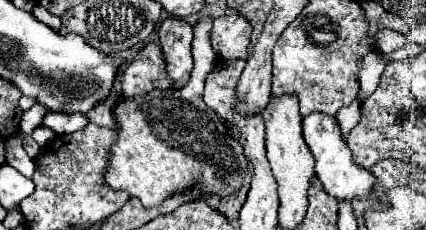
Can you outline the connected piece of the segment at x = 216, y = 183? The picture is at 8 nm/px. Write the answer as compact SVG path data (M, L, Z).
M202 16L200 22L194 24L194 42L192 42L194 70L184 88L152 90L146 96L136 96L134 100L118 102L114 108L116 120L120 124L120 134L118 134L118 142L110 150L110 166L106 172L106 182L114 190L126 190L130 196L140 198L140 202L146 208L160 206L164 198L170 198L172 194L182 194L184 190L192 190L192 186L196 184L202 184L200 188L202 198L214 194L220 198L230 198L244 186L244 180L250 174L252 166L244 158L244 146L226 126L226 122L220 120L220 116L214 110L208 110L208 106L204 106L202 100L204 80L212 72L212 68L216 68L216 52L212 50L212 42L210 42L212 22L214 22L212 16Z

